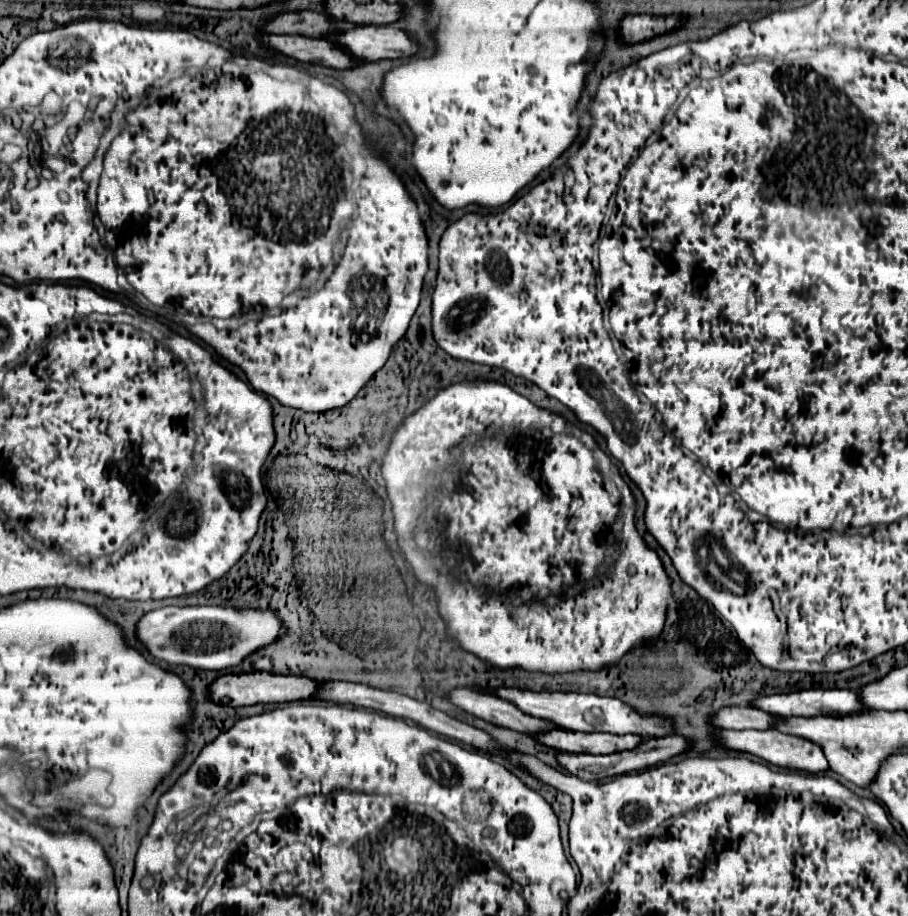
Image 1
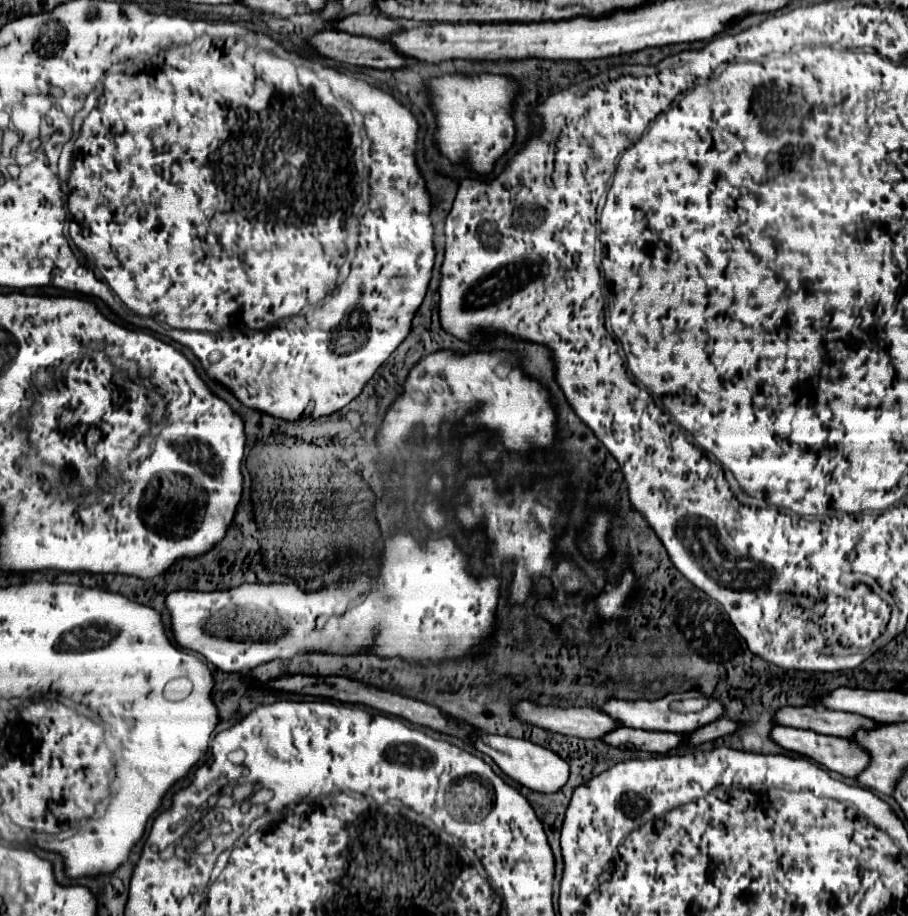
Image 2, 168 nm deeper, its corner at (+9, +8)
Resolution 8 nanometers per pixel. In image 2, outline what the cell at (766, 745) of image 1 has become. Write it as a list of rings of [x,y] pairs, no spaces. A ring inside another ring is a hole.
[[[773,726],[769,738],[781,748],[807,756],[817,764],[849,778],[865,768],[865,752],[837,736],[825,736],[813,730]]]

